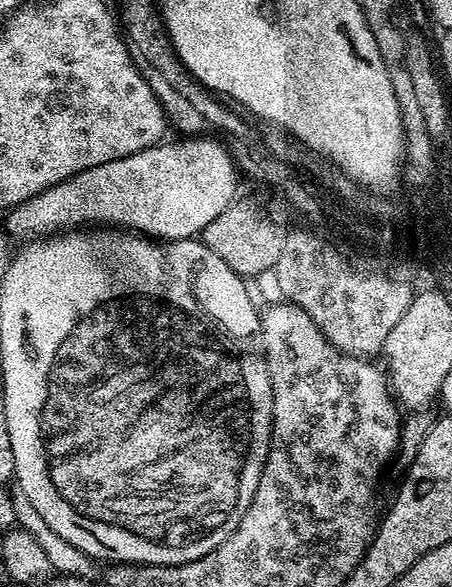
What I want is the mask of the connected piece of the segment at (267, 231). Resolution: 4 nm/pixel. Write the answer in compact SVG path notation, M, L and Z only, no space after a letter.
M238 203L232 210L219 214L204 228L201 239L213 252L228 262L246 278L256 278L265 271L276 269L290 231L283 224L274 224L267 216L257 216L255 209Z

